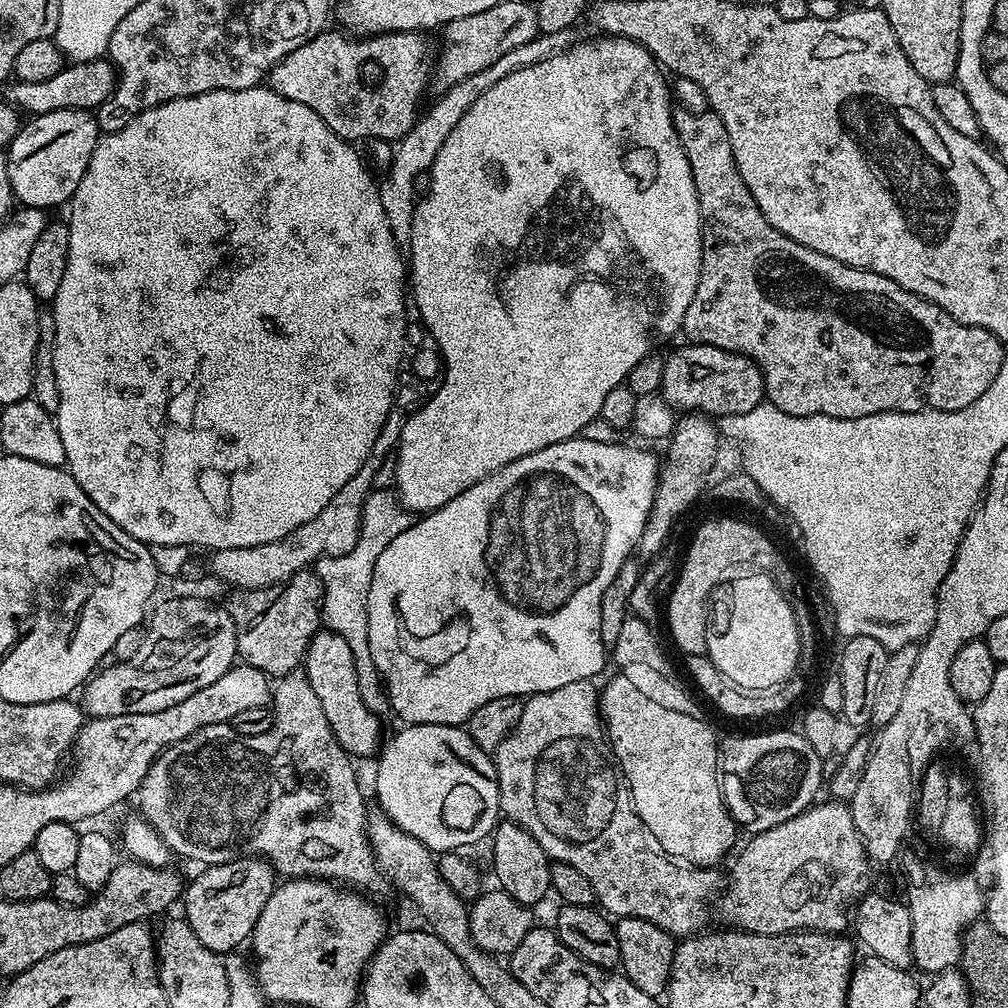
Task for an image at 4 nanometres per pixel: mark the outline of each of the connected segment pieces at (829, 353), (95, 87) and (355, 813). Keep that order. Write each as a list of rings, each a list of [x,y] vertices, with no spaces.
[[[679,106],[673,107],[672,125],[684,147],[686,158],[690,162],[690,174],[694,178],[696,193],[700,195],[700,226],[704,229],[702,238],[702,270],[698,278],[698,290],[694,290],[694,298],[684,315],[683,335],[693,344],[718,346],[727,352],[737,352],[750,358],[760,367],[764,379],[764,394],[767,403],[778,406],[786,414],[795,416],[829,416],[830,418],[866,418],[879,412],[953,412],[970,406],[982,394],[986,394],[986,386],[998,378],[998,370],[1006,358],[1006,345],[994,334],[982,330],[978,326],[966,326],[958,322],[942,306],[929,300],[923,300],[918,294],[898,286],[898,282],[890,282],[882,274],[867,272],[854,266],[846,266],[826,254],[818,254],[818,250],[810,250],[810,246],[802,246],[794,242],[794,238],[786,238],[758,210],[758,202],[746,190],[746,182],[742,182],[742,174],[738,174],[738,166],[734,162],[734,150],[730,146],[730,134],[726,134],[726,126],[722,126],[722,118],[714,111],[694,114]]]
[[[107,58],[78,60],[60,68],[58,74],[54,74],[54,78],[46,78],[46,82],[16,80],[9,83],[2,96],[13,108],[29,117],[50,114],[54,110],[95,110],[110,98],[110,94],[114,94],[117,75],[115,64]]]
[[[303,667],[290,670],[290,674],[279,677],[274,684],[274,715],[270,730],[266,734],[245,736],[239,740],[234,738],[231,723],[202,726],[190,738],[167,748],[163,754],[152,763],[146,778],[140,784],[138,801],[139,813],[148,821],[148,825],[166,842],[177,857],[185,856],[188,860],[201,860],[201,865],[230,863],[240,857],[259,857],[266,860],[281,877],[284,878],[323,878],[328,882],[339,882],[352,890],[364,892],[380,892],[386,888],[386,877],[376,867],[372,856],[372,848],[368,845],[366,831],[366,807],[364,808],[364,792],[360,789],[360,780],[352,769],[353,757],[334,738],[330,730],[330,722],[326,722],[326,710],[322,710],[322,702],[318,702],[314,694],[314,686],[310,686],[308,675]]]

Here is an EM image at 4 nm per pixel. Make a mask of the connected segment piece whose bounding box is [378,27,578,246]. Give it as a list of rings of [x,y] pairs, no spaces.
[[[571,27],[566,30],[558,30],[557,33],[539,33],[530,42],[523,46],[515,47],[509,53],[498,58],[497,62],[488,66],[485,70],[480,70],[478,74],[472,74],[469,78],[464,78],[462,82],[445,89],[440,98],[427,110],[427,108],[417,117],[414,127],[403,136],[395,145],[394,155],[391,164],[386,169],[388,177],[379,181],[378,187],[382,198],[382,210],[386,214],[386,222],[390,222],[390,234],[394,234],[396,243],[401,246],[408,246],[412,243],[412,227],[414,226],[414,210],[418,203],[418,191],[416,192],[416,179],[420,175],[431,169],[434,158],[438,158],[438,150],[442,150],[442,142],[446,142],[446,137],[466,110],[478,100],[495,83],[502,78],[512,74],[514,70],[524,69],[526,66],[536,65],[545,61],[546,58],[556,57],[565,52],[577,43],[578,36],[576,30]]]

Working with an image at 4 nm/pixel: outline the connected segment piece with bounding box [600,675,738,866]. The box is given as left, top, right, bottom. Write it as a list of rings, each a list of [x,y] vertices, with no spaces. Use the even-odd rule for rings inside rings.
[[[616,675],[609,679],[609,684],[602,688],[600,692],[600,719],[602,727],[606,733],[606,739],[612,746],[612,755],[615,756],[617,765],[623,775],[624,782],[628,786],[628,793],[632,796],[632,805],[638,814],[638,818],[646,826],[649,834],[656,839],[656,847],[661,852],[681,861],[687,862],[692,866],[716,866],[719,860],[732,848],[732,843],[736,840],[738,825],[728,812],[728,807],[724,805],[724,796],[720,792],[720,778],[718,775],[718,735],[707,724],[707,719],[688,720],[688,716],[676,716],[676,712],[664,712],[660,704],[652,704],[652,700],[644,700],[628,680],[619,680]]]

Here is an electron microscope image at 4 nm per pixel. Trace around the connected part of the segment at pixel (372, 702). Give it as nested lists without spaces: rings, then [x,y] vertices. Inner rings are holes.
[[[373,487],[366,498],[362,510],[362,522],[358,540],[349,552],[328,554],[315,565],[315,572],[320,575],[324,584],[324,603],[322,605],[322,624],[325,629],[350,645],[350,654],[354,654],[354,670],[358,674],[358,694],[362,702],[377,714],[389,711],[388,690],[386,681],[374,666],[374,658],[370,650],[370,630],[368,629],[368,595],[370,594],[370,578],[374,578],[374,562],[378,562],[378,554],[402,534],[414,522],[413,513],[405,508],[399,496],[392,488]]]

